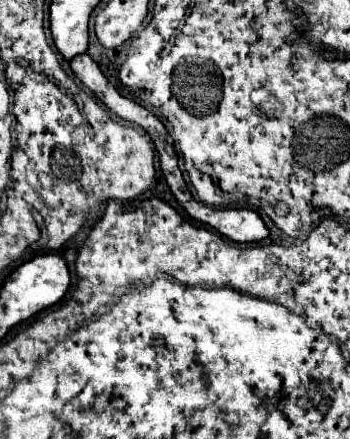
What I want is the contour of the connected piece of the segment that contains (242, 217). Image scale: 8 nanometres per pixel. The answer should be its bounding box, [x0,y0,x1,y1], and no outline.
[174,192,268,242]

